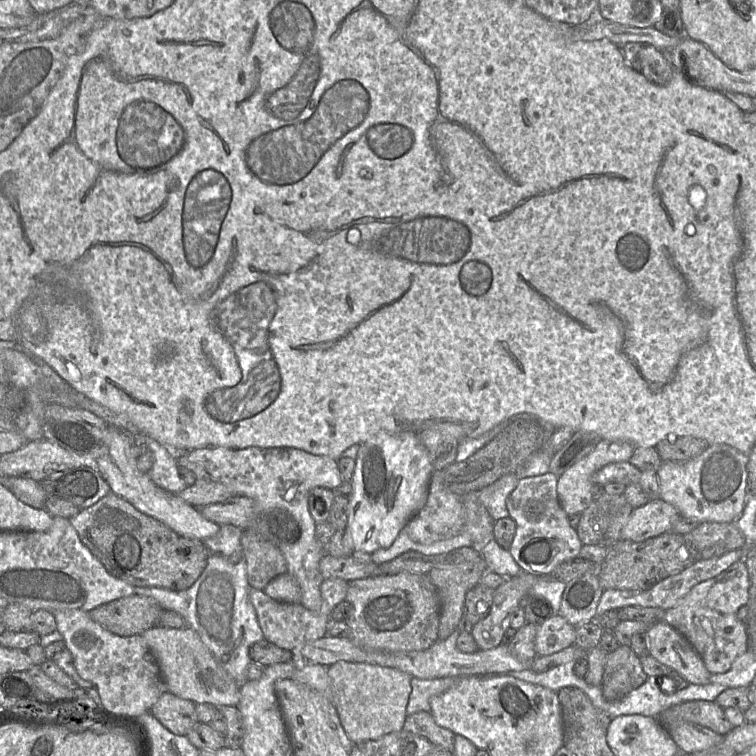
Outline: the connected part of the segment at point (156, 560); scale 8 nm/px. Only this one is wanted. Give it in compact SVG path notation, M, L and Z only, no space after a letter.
M113 492L80 510L69 522L109 574L135 587L183 591L196 582L207 565L209 551L203 541L177 534Z

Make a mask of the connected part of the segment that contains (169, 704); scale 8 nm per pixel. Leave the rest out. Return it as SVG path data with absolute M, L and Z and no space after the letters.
M165 692L152 706L150 713L173 734L186 736L198 722L195 706L190 700Z

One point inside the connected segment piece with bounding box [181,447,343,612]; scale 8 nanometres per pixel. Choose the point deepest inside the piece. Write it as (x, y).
(279, 480)

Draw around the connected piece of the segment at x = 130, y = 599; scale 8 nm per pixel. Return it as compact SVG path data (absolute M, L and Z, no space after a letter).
M134 594L96 607L88 614L109 632L128 637L142 634L158 625L162 610L155 599Z

